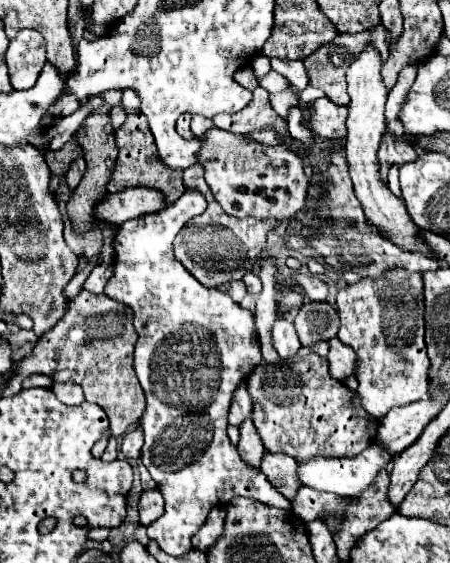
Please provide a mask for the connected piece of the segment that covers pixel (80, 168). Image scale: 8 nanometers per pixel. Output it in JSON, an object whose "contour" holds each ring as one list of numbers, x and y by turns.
{"contour":[[79,157,79,159,75,159,75,161,71,163,69,173,67,173,67,177,65,177,65,183,69,185,69,189,75,189,75,187,79,185,85,169,87,169,87,165,85,165,85,159,83,159,83,157]]}

